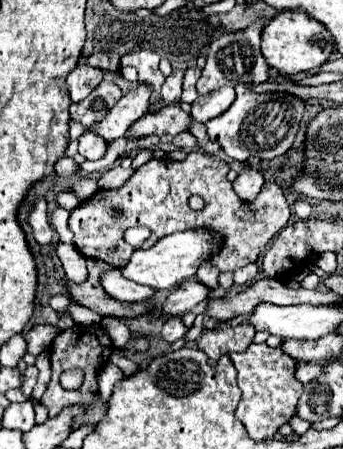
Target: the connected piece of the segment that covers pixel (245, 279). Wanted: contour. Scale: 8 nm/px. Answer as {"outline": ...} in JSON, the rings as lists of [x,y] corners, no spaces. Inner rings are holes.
{"outline":[[[251,263],[251,265],[245,265],[245,267],[237,269],[235,271],[235,285],[247,285],[247,283],[251,283],[257,277],[257,273],[259,273],[257,263]]]}

